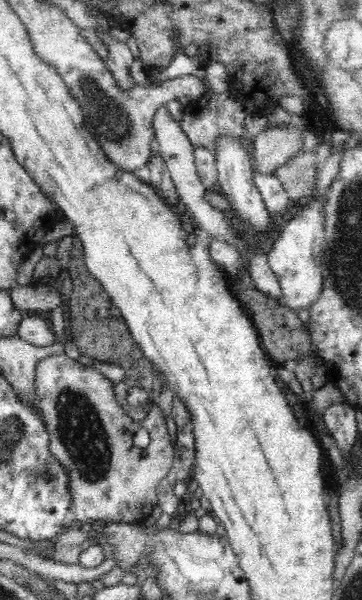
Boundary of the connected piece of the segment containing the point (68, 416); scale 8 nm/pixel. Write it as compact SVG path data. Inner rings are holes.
M67 353L43 357L35 369L35 385L36 395L40 398L39 407L43 413L43 418L50 436L50 449L52 455L68 470L69 487L72 492L72 505L70 510L75 513L76 525L87 526L91 520L104 520L109 523L135 523L144 520L151 514L151 511L157 505L157 492L160 482L167 476L171 470L174 461L174 448L169 440L169 432L167 431L167 423L157 404L151 404L150 414L145 417L144 421L133 420L125 409L117 402L114 393L114 384L111 380L107 380L103 374L99 374L91 369L89 365L83 365L77 361L77 356L72 360ZM140 428L145 428L149 432L150 442L145 448L138 448L133 443L133 436Z

